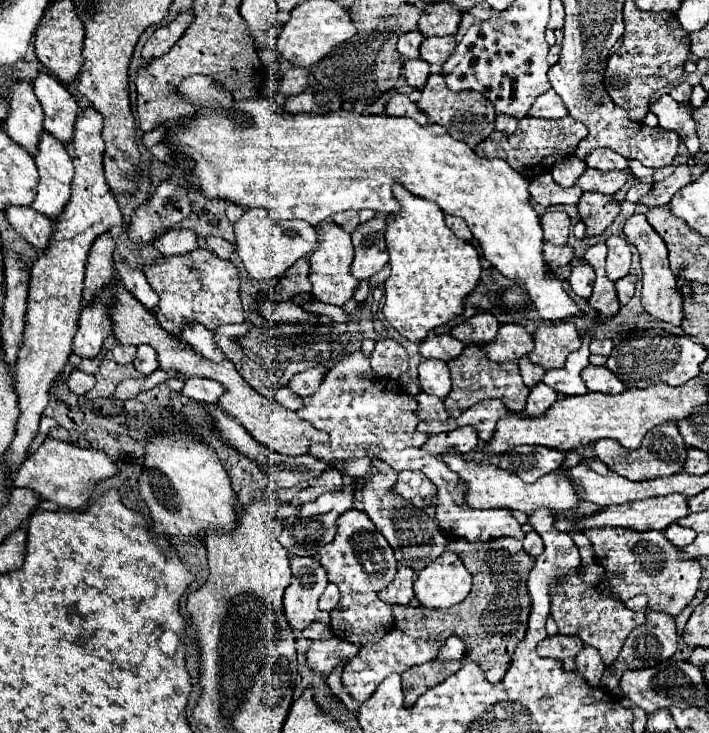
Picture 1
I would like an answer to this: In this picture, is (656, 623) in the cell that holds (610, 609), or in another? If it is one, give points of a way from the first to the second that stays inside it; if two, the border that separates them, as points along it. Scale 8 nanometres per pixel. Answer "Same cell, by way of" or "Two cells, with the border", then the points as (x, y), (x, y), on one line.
Two cells, with the border (625, 643), (626, 637), (629, 637), (629, 634), (635, 628), (641, 627), (646, 622), (646, 614), (643, 611), (631, 610), (625, 606), (625, 603)

